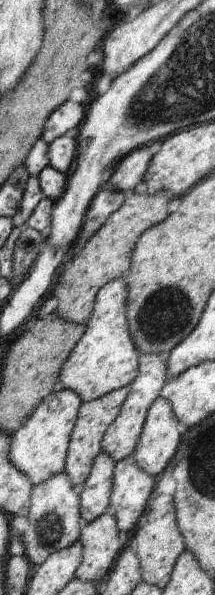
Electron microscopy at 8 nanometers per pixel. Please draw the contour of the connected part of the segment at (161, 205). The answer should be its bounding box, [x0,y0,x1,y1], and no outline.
[52,191,175,325]

